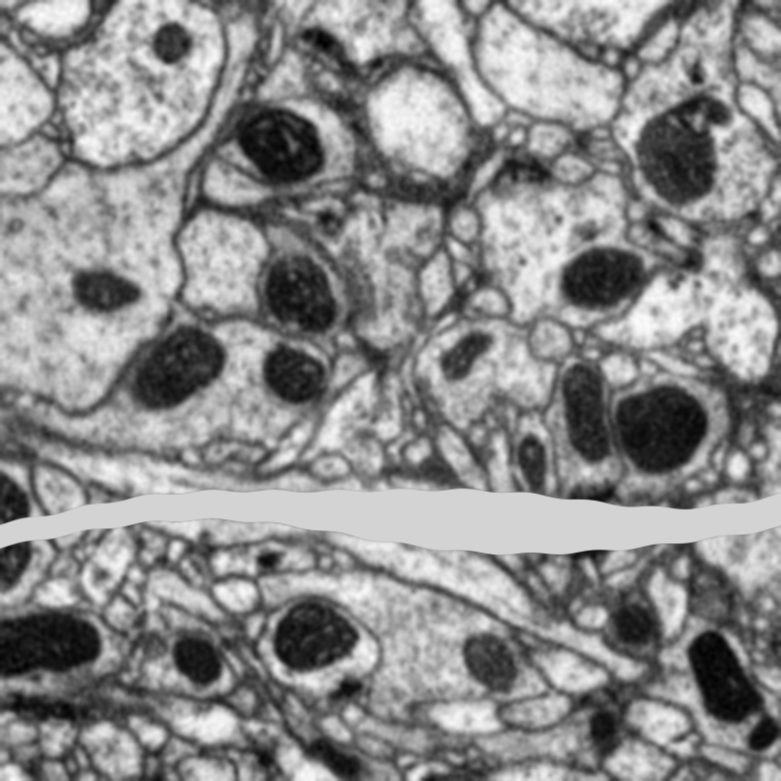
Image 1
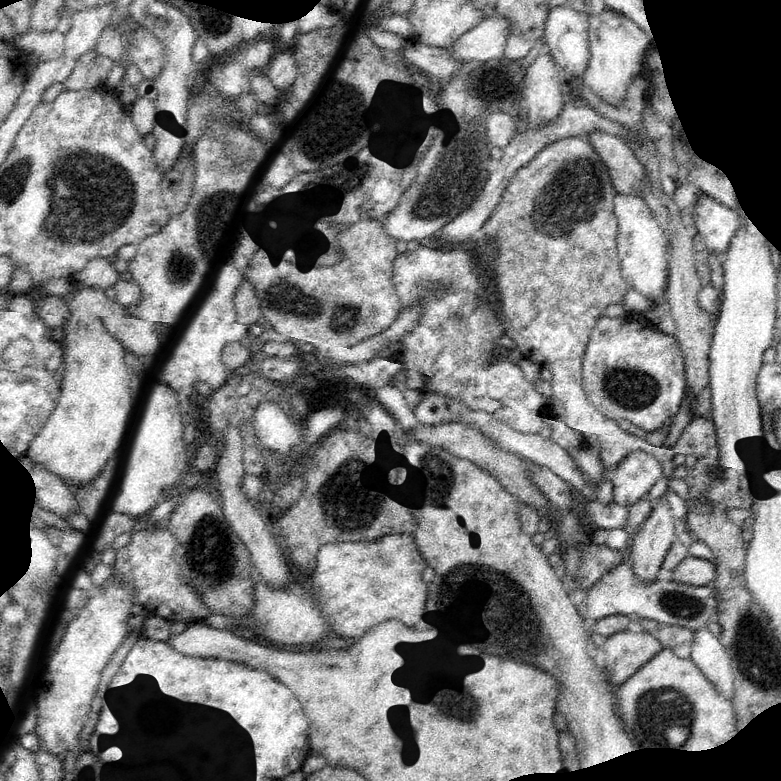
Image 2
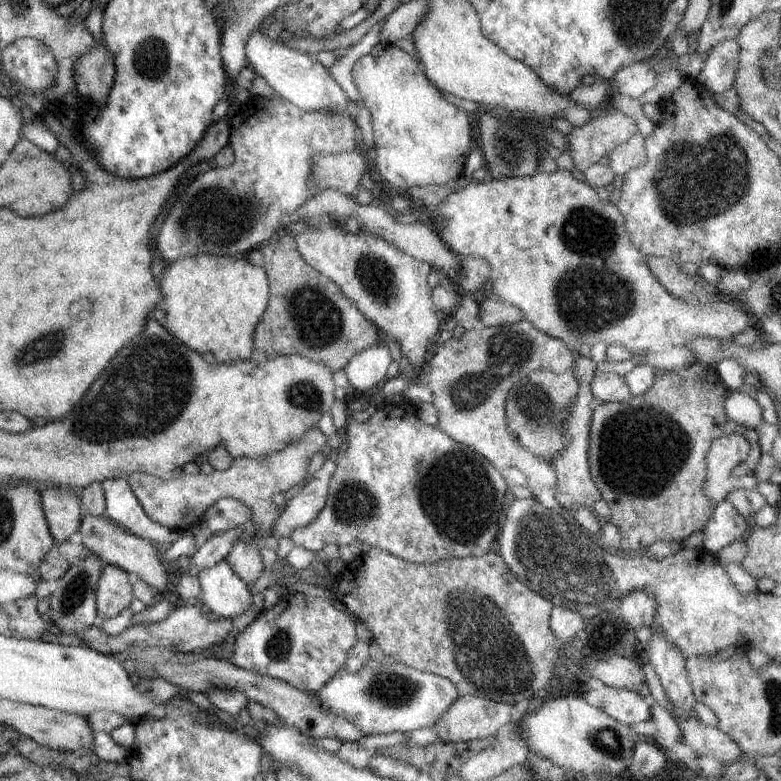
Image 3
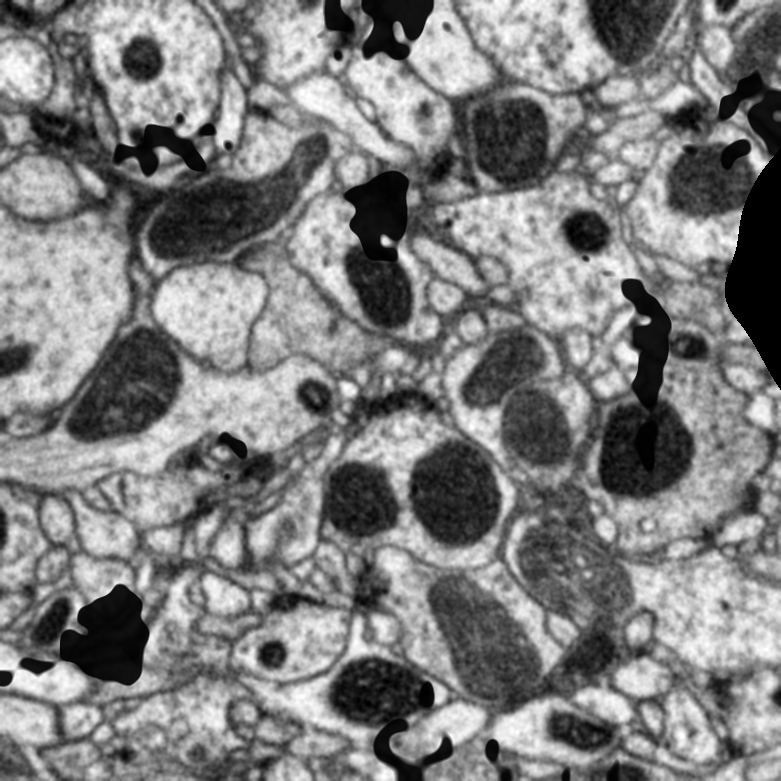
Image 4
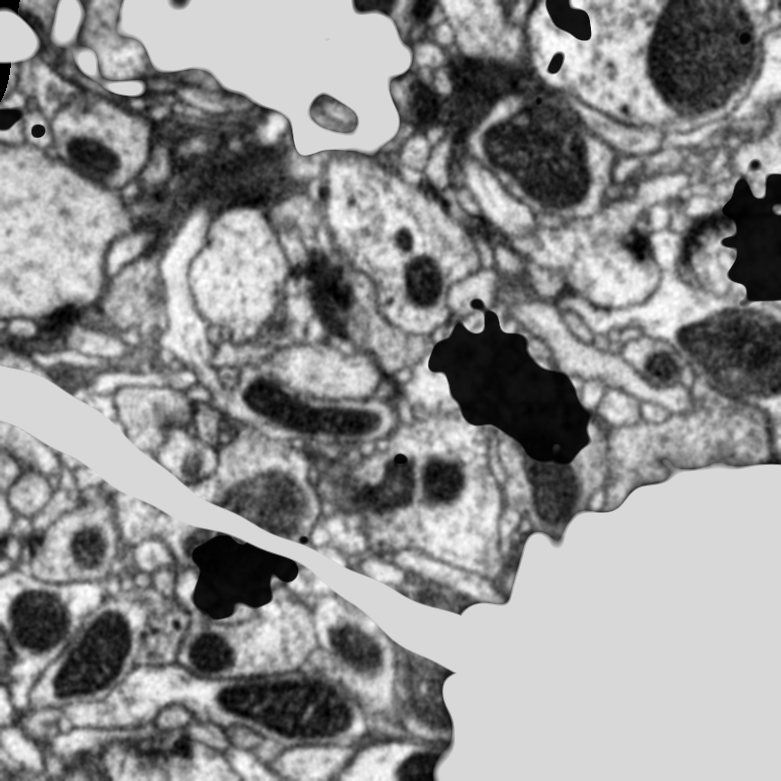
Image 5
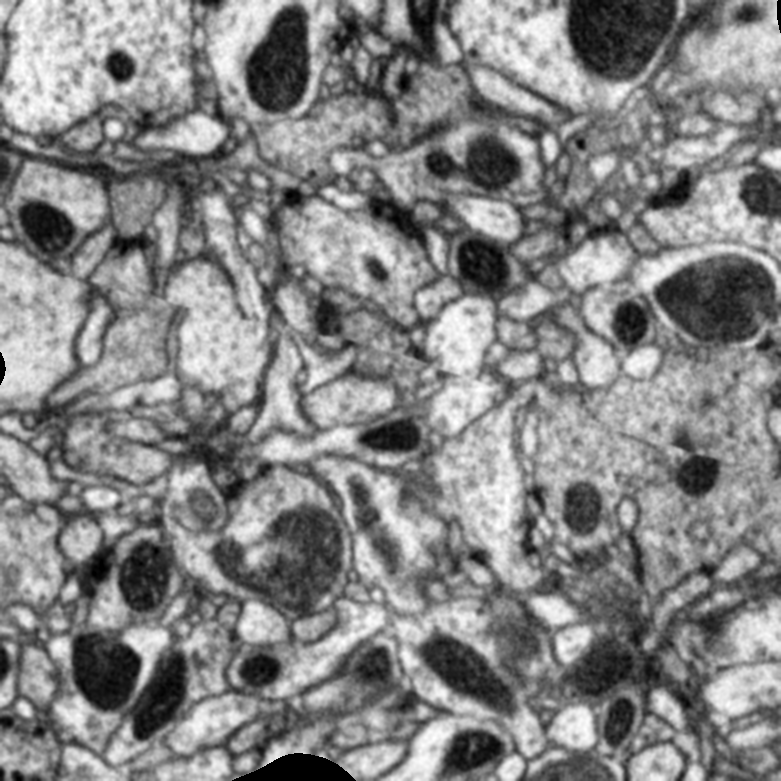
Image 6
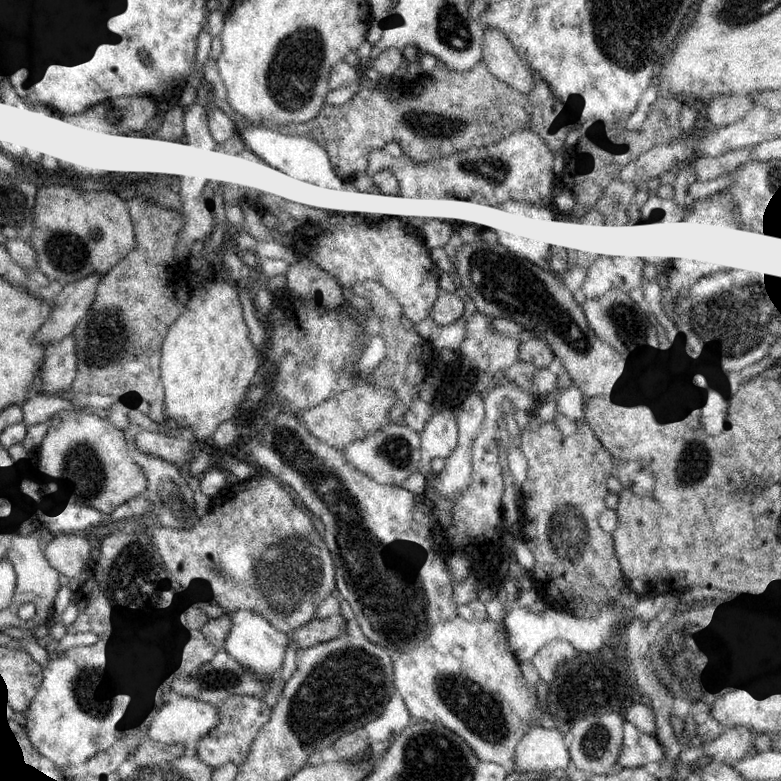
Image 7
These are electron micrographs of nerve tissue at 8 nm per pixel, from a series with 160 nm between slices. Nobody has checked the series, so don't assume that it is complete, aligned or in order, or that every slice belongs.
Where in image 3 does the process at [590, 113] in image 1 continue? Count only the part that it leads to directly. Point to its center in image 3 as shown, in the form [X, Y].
[457, 59]

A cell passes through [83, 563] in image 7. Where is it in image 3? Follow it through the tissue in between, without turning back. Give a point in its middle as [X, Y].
[61, 509]

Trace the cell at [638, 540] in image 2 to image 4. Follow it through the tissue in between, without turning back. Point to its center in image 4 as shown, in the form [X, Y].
[112, 534]

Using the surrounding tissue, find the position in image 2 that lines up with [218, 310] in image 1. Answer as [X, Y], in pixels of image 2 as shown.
[408, 571]

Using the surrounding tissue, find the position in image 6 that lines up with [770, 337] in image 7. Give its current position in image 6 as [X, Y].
[760, 318]

